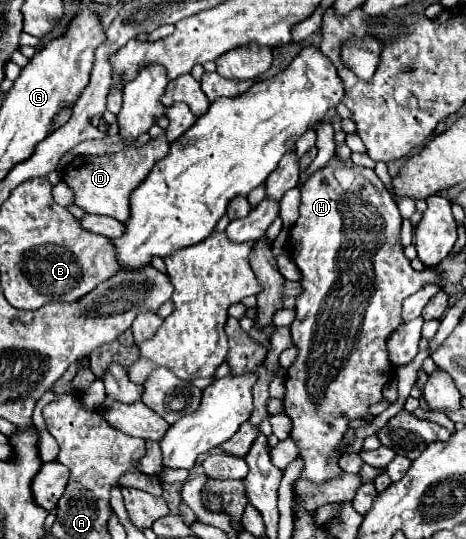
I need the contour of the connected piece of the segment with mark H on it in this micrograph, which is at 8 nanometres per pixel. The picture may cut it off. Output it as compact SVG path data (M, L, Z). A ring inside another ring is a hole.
M333 156L323 168L319 168L317 172L313 172L305 184L301 186L301 206L299 206L299 220L295 222L295 226L291 228L291 258L297 262L303 278L301 278L301 296L297 298L297 318L295 322L291 324L291 334L293 334L293 342L299 350L299 356L297 360L293 362L293 366L287 370L287 376L285 376L285 398L283 398L283 404L285 404L285 414L291 418L293 422L293 430L291 430L291 438L299 444L301 448L301 458L305 460L305 468L301 472L301 478L307 478L307 480L315 480L317 484L323 482L323 480L329 480L329 478L337 478L341 476L341 468L337 466L337 460L339 460L339 442L343 438L343 434L349 430L349 422L351 420L359 420L363 414L369 412L369 406L371 404L377 404L379 400L383 400L381 396L381 388L383 384L389 382L389 378L393 378L393 372L391 372L391 362L389 362L389 356L387 356L387 336L401 324L401 304L407 296L415 294L419 288L423 288L425 284L429 282L435 282L437 276L433 270L421 270L421 272L415 272L411 268L411 262L405 258L403 254L403 248L399 244L399 230L401 230L401 216L399 216L399 208L397 208L397 202L395 198L389 194L389 190L383 186L383 182L379 180L379 176L375 174L375 170L371 168L363 168L363 166L357 166L353 164L351 160L341 160L337 156Z

